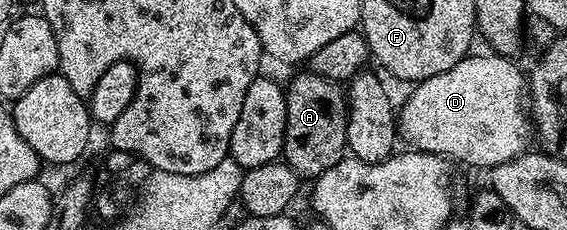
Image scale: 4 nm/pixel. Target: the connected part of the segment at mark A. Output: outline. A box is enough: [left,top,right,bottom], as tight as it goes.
[283,72,349,180]

